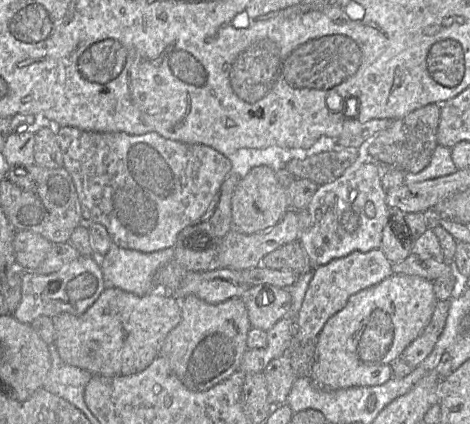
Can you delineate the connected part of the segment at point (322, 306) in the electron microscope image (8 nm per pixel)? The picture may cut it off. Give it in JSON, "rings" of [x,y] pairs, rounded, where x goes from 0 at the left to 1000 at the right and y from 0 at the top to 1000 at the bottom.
{"rings":[[[809,585],[781,594],[751,592],[670,630],[630,745],[630,783],[643,785],[660,802],[672,802],[694,757],[736,719],[747,696],[806,667],[834,646],[834,620]]]}

